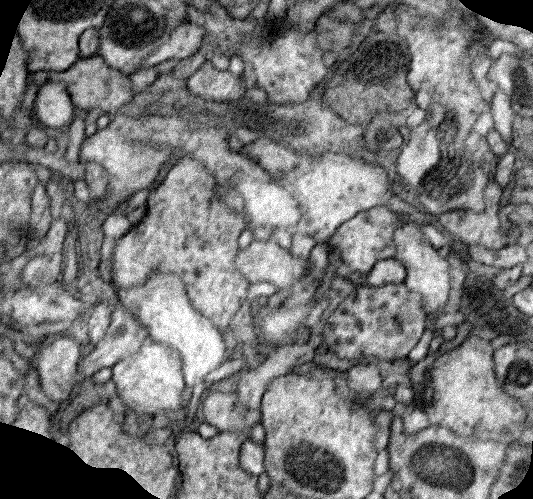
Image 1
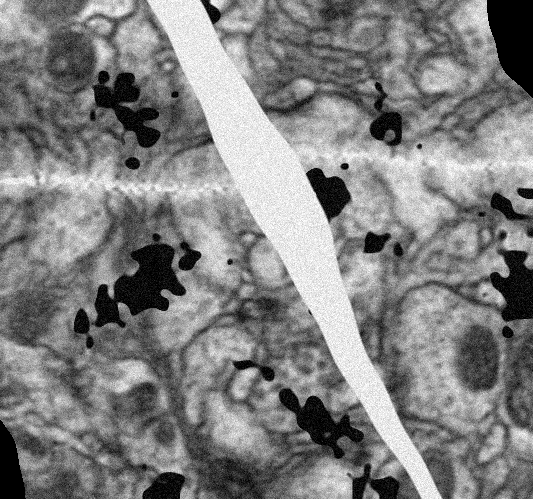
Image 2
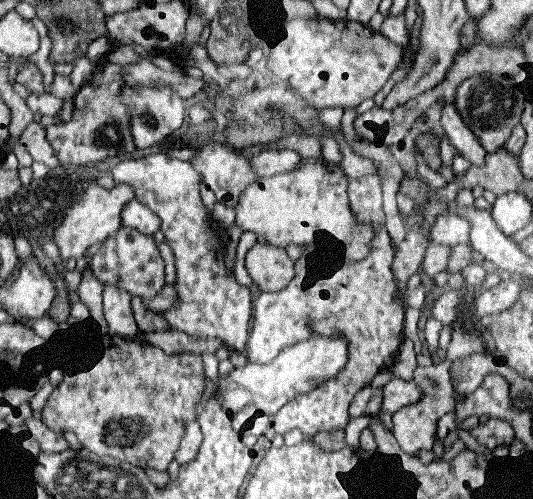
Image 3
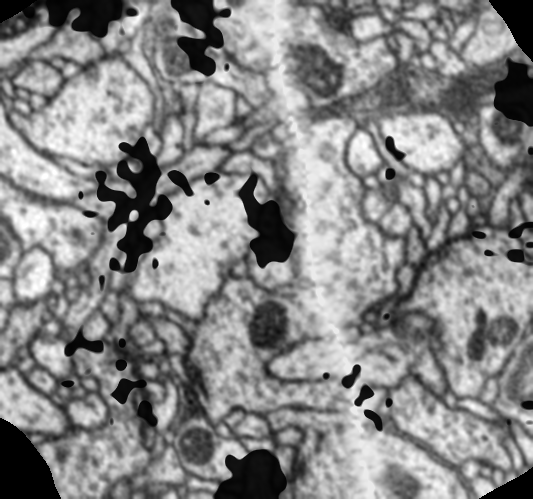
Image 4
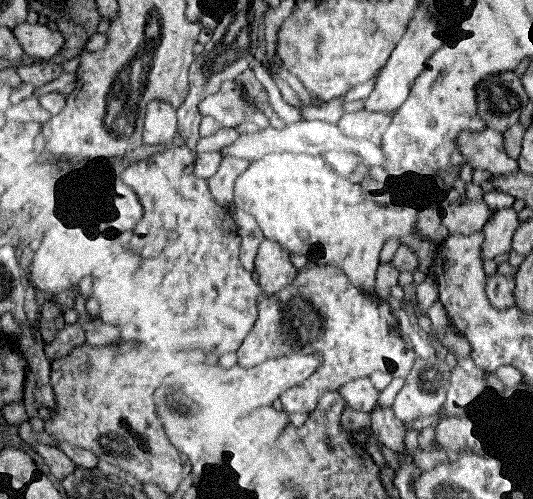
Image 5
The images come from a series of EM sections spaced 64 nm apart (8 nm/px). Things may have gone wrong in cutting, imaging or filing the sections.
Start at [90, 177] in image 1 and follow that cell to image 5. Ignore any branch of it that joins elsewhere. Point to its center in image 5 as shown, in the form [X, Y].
[405, 260]

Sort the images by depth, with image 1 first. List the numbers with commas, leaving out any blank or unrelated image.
1, 2, 3, 4, 5

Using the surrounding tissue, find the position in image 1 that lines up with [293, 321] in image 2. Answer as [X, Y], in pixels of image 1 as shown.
[316, 300]

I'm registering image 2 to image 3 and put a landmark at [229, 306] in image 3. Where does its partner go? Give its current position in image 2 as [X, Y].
[356, 268]

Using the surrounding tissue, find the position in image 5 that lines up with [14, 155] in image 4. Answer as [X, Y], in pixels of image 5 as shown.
[424, 35]

